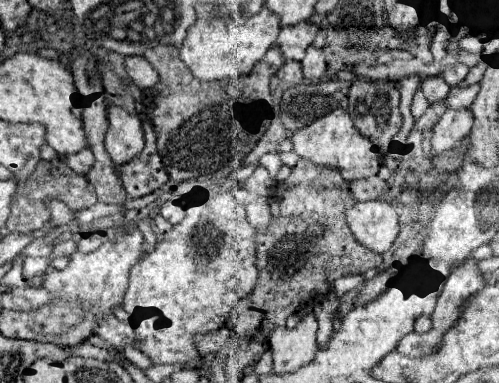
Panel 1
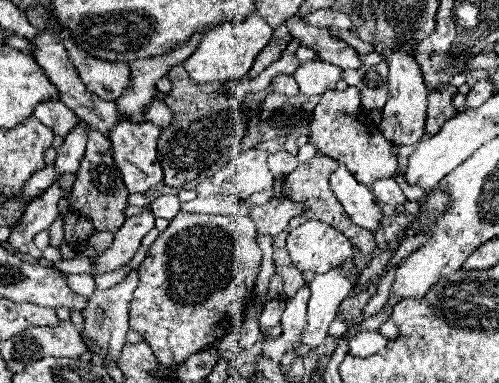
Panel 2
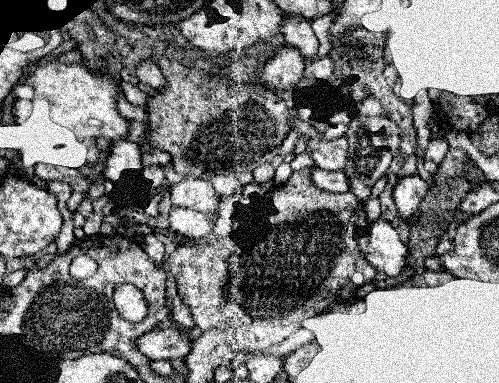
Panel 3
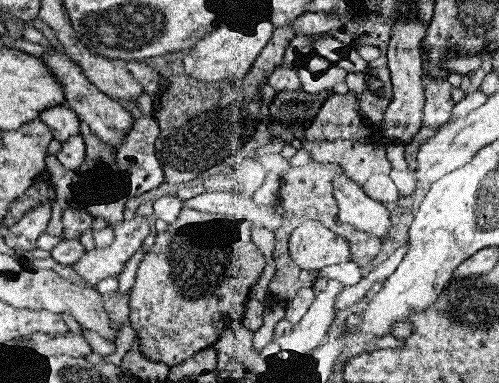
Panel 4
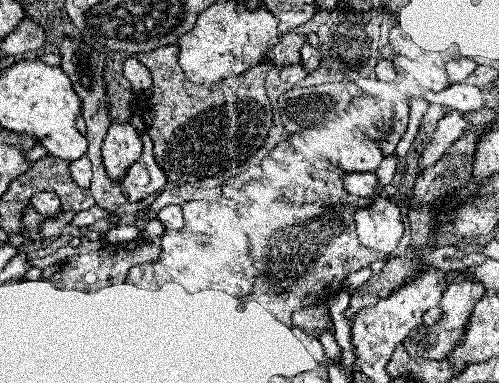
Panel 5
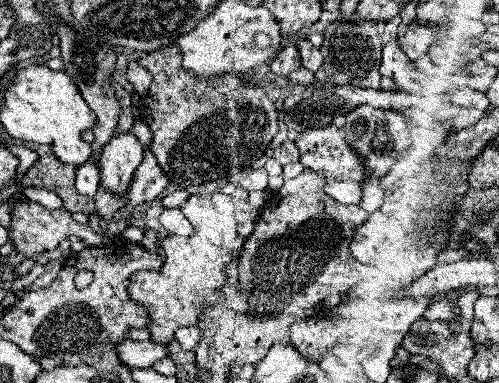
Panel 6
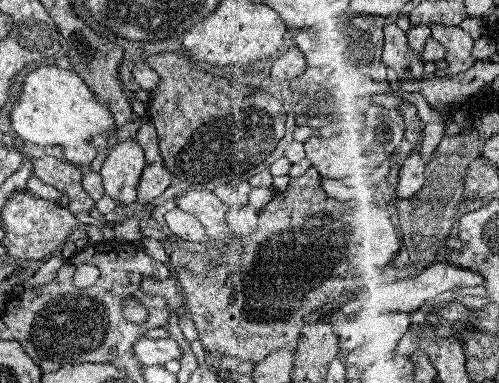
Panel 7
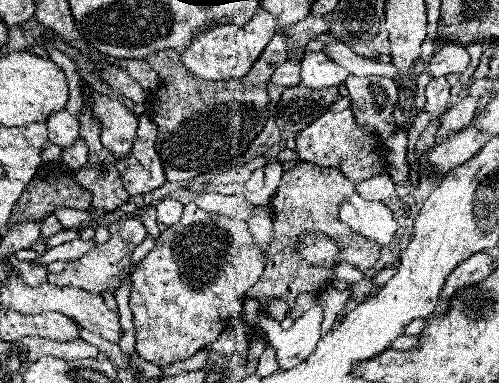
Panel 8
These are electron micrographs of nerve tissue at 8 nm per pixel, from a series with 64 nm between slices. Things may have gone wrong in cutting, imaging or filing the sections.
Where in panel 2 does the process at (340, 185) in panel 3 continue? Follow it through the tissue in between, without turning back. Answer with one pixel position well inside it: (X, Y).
(387, 191)

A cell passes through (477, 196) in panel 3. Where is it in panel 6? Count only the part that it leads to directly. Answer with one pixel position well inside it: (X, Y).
(485, 173)

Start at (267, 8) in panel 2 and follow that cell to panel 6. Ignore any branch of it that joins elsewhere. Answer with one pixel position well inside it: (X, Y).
(297, 8)

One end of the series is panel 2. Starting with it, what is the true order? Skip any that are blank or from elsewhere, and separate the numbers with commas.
2, 4, 8, 1, 5, 6, 7, 3

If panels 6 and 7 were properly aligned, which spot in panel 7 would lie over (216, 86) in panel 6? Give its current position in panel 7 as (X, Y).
(220, 85)

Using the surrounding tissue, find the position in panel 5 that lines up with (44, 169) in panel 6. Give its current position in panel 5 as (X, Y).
(42, 166)

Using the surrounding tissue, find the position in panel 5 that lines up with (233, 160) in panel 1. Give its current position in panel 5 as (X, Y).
(229, 164)

